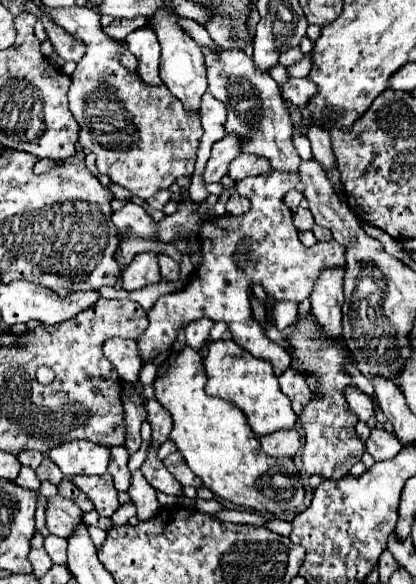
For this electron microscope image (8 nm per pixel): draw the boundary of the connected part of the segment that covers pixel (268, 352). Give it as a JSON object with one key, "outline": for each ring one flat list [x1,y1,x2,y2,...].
{"outline":[[267,172,261,176,247,177,235,184,237,192,251,200,251,210,241,218,221,216,211,222,205,220,199,234,203,264,191,274,187,288,159,297,157,304,149,312,147,330,141,338,137,338,145,362,153,356,153,352,171,348,179,328,187,326,191,320,209,318,213,322,223,320,229,326,233,340,241,348,257,358,269,360,277,372,289,368,291,358,287,356,287,352,273,340,267,340,263,330,257,330,261,326,257,324,249,304,251,284,261,284,269,296,277,298,277,302,291,300,299,304,311,294,311,288,323,268,345,266,345,250,339,242,321,242,311,248,299,242,291,212,283,202,285,192,295,188,297,182,299,172]]}

